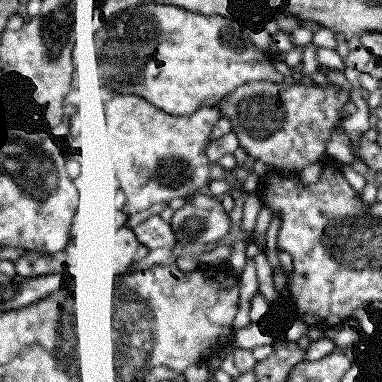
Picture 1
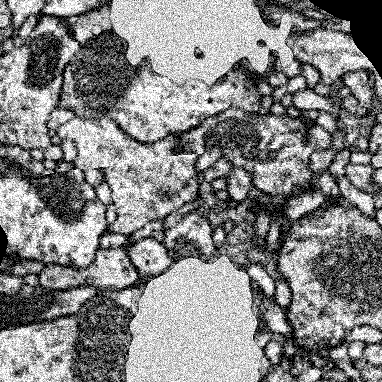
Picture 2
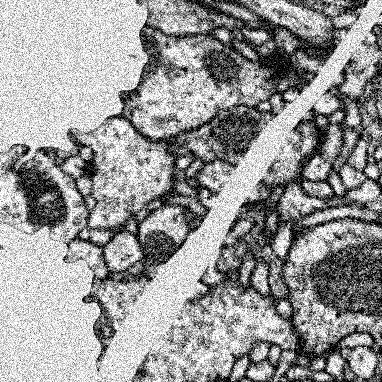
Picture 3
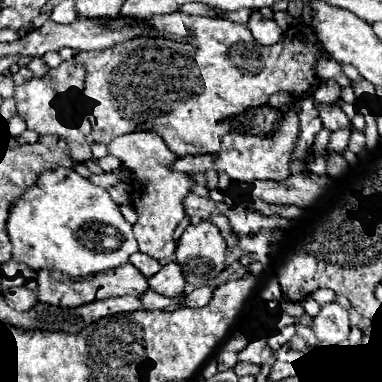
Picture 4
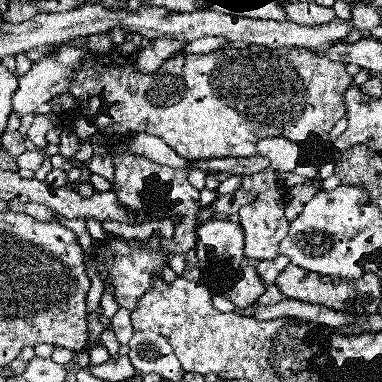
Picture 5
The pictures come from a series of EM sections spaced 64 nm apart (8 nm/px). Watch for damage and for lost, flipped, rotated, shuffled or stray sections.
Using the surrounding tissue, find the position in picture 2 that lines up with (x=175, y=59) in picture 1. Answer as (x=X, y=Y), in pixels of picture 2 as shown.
(x=150, y=84)

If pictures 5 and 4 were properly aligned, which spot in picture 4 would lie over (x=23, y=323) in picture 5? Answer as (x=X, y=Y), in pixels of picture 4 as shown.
(x=338, y=268)

